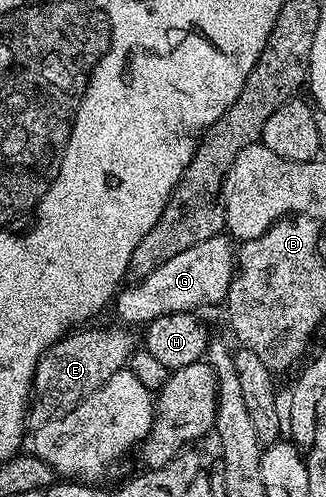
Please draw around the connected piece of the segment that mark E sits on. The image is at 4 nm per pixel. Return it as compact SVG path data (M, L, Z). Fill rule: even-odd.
M111 327L108 331L82 331L64 334L39 358L33 384L33 406L29 411L32 428L39 427L45 420L74 407L86 395L94 393L106 379L113 377L113 373L126 368L137 350L134 337L119 327Z

